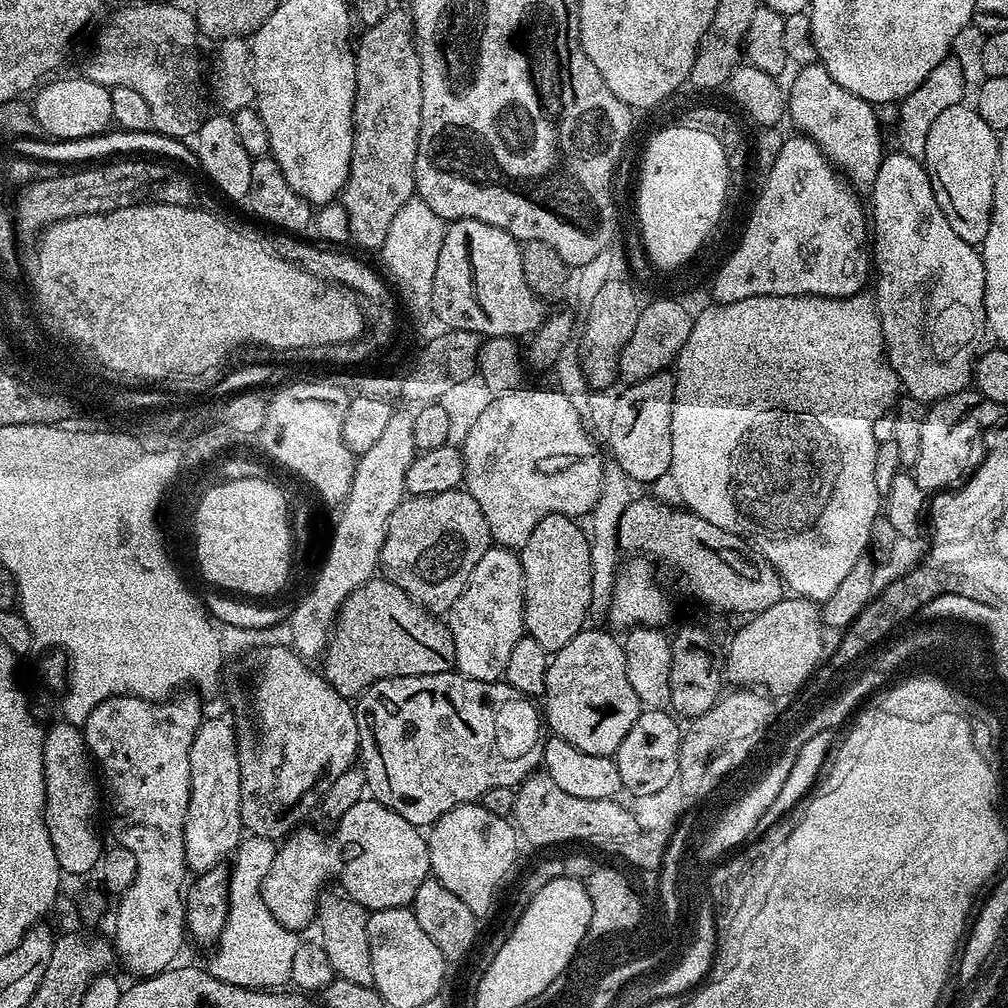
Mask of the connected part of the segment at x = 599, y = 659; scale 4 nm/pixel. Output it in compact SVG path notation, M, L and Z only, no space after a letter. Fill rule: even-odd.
M585 627L548 661L542 712L555 735L586 754L612 756L622 738L638 722L642 705L630 678L626 678L623 643L600 628Z

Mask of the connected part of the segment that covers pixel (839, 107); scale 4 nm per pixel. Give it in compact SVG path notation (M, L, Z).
M819 62L803 65L797 75L791 77L790 84L792 89L786 92L786 116L792 119L796 127L793 129L811 138L853 189L871 189L880 161L886 155L884 140L880 137L882 125L875 116L873 105L838 86Z

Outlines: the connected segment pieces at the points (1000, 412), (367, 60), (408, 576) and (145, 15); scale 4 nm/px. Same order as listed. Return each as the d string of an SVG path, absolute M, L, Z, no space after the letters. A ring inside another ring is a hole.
M965 390L935 401L925 411L914 475L927 494L955 490L971 478L986 455L985 435L1005 423L1006 410L978 390Z
M389 10L382 22L364 28L361 33L360 41L357 39L354 44L356 93L352 111L350 174L338 200L348 215L351 243L379 250L384 244L386 230L390 230L390 222L394 222L394 214L398 214L398 210L402 210L402 206L406 206L406 202L413 199L416 190L414 158L418 152L422 114L422 74L420 59L416 53L416 41L412 35L412 18L407 11Z
M466 490L408 496L390 514L379 567L387 580L406 590L414 603L430 613L444 614L454 606L474 566L493 544L490 526L478 510L478 502Z
M128 4L125 8L120 8L117 12L112 12L108 16L108 21L101 26L96 32L96 41L92 44L92 53L84 60L84 69L82 75L84 79L90 82L98 82L104 88L113 88L114 86L130 86L142 98L146 100L146 106L150 108L150 118L152 119L151 127L159 132L162 136L174 136L177 138L195 137L197 130L202 126L206 119L204 112L204 94L206 98L206 88L202 83L200 85L200 43L201 37L198 35L196 27L196 17L191 11L179 8L176 4Z

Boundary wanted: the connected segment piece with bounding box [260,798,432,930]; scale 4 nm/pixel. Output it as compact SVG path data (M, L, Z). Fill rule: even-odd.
M365 798L350 806L335 821L336 833L329 840L308 827L297 827L277 847L270 874L260 885L270 914L282 926L301 930L317 919L317 900L331 876L340 876L343 894L372 912L411 905L418 886L429 879L432 863L425 833L377 800Z

